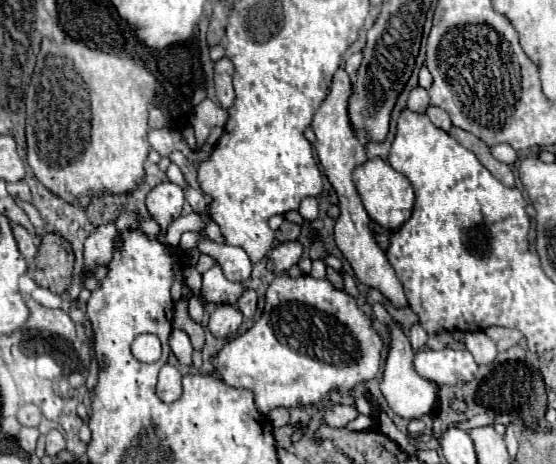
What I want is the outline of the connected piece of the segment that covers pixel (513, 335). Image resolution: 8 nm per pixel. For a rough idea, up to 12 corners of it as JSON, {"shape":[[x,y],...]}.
{"shape":[[486,328],[500,352],[518,344],[522,332],[514,328]]}

